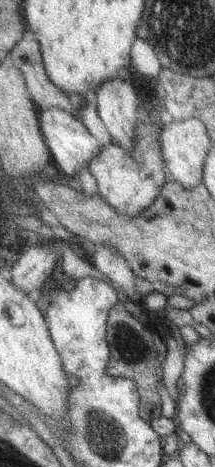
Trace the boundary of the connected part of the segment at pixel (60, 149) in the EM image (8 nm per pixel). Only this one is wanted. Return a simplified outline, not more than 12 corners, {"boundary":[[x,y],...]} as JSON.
{"boundary":[[55,107],[39,109],[47,148],[73,176],[103,144],[81,119]]}

